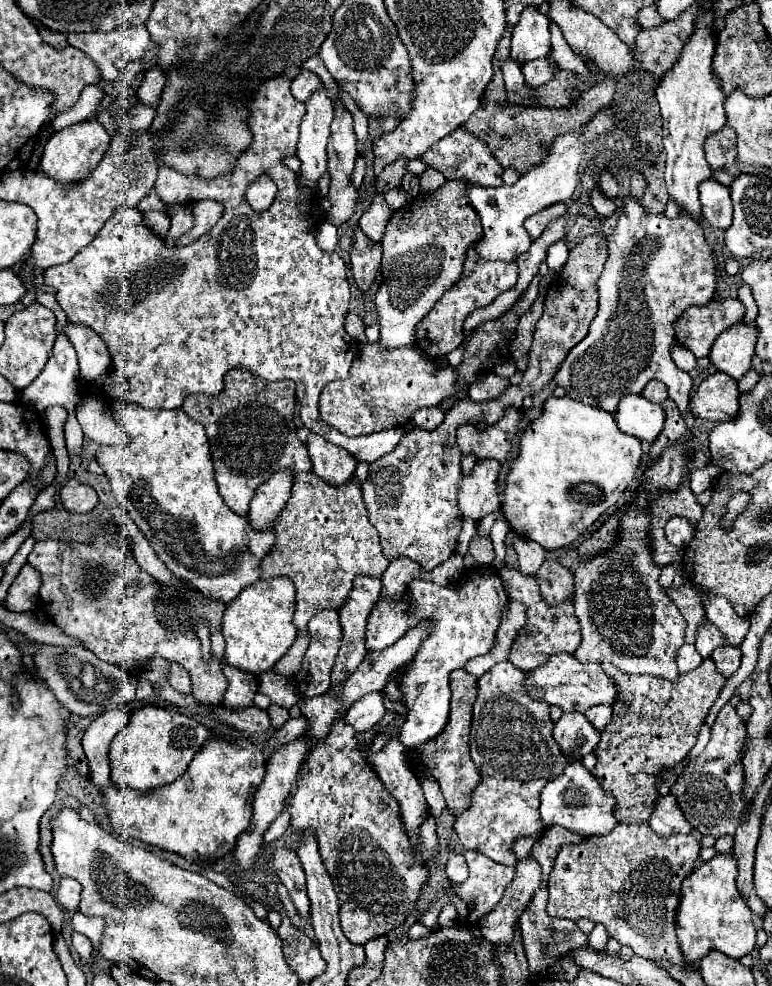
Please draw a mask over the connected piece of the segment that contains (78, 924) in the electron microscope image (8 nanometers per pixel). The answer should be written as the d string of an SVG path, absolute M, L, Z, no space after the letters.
M77 912L71 920L73 928L85 936L89 936L89 940L93 942L95 950L99 950L99 942L101 942L101 932L103 932L103 918L89 918L89 916L83 916L81 912Z

